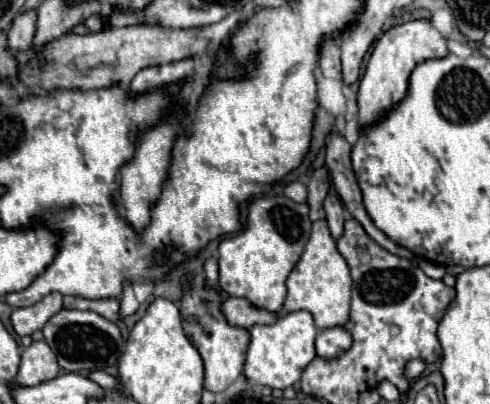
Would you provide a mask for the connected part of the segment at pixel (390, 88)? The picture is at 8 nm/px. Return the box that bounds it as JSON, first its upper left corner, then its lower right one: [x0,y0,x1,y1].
[359,19,447,125]

